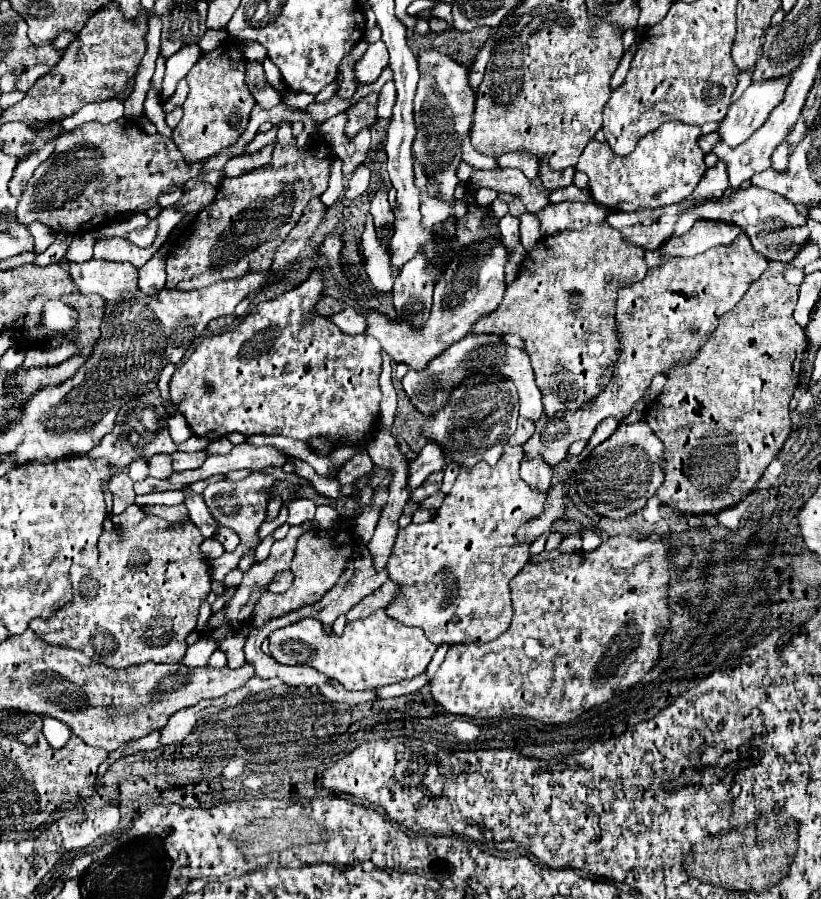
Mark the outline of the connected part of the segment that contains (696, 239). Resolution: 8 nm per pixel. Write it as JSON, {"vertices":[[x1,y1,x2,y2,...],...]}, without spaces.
{"vertices":[[699,220,687,234,679,238,675,236,669,238,669,242,661,246,661,250,645,252,645,262,647,266,655,268,655,266,661,266,669,256,697,256,709,250,711,246,733,242,739,236,739,232,741,232,741,226,733,226,731,222]]}

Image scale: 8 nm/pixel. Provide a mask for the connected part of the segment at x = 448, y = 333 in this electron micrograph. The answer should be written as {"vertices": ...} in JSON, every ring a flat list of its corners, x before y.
{"vertices":[[493,242,493,246,477,246,477,254,467,254,473,250,465,250,465,254,455,254,445,268,441,280,435,286,435,300,437,306,431,310,431,318,425,322,425,326,415,328,409,326,409,321,397,319,391,320,385,314,377,310,363,310,363,316,367,320,365,334,375,336,383,350,395,360,405,362,409,368,423,370,423,366,439,356,447,346,461,340,471,332,473,324,495,310,505,294,505,264,511,256,507,246,501,242]]}

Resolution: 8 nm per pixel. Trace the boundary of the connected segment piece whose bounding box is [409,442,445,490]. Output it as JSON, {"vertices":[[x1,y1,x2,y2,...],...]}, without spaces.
{"vertices":[[427,442,425,448,419,452,417,460,409,466,409,490,417,488,431,472,443,470,445,466,445,454,441,454,441,446,433,446,433,442]]}

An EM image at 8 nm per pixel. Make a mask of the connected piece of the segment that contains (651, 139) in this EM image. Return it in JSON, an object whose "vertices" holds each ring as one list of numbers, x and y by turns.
{"vertices":[[665,122,653,134,647,134,645,138,641,138,637,150,625,158,615,156,605,142,593,140,593,142,589,142,589,146,585,146,575,168,589,176,589,192,591,192,593,200,609,206,611,210,629,212,629,210,639,210,641,206,657,208,657,206,675,204,675,202,681,202,683,198,687,198,697,188,701,176,705,174,703,152,697,146,699,136,701,136,699,126,689,126,683,122]]}

